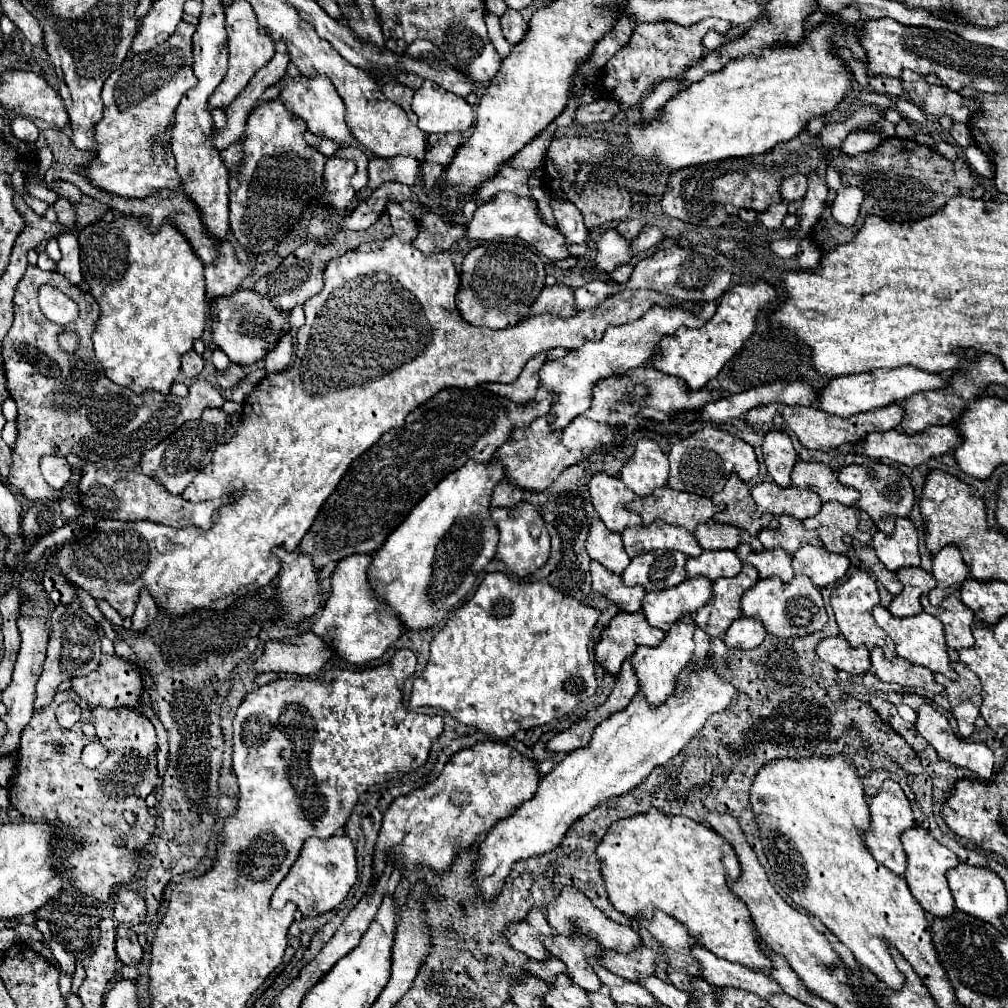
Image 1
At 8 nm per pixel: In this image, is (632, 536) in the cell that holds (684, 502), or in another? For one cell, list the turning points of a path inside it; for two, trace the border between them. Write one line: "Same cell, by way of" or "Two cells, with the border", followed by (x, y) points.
Two cells, with the border (642, 524), (648, 525), (657, 519), (662, 519), (665, 523), (680, 525), (688, 530), (688, 532), (694, 532)

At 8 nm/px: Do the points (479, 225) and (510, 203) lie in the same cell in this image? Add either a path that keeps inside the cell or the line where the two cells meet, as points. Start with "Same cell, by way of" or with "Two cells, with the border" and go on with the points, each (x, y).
Same cell, by way of (493, 215)

